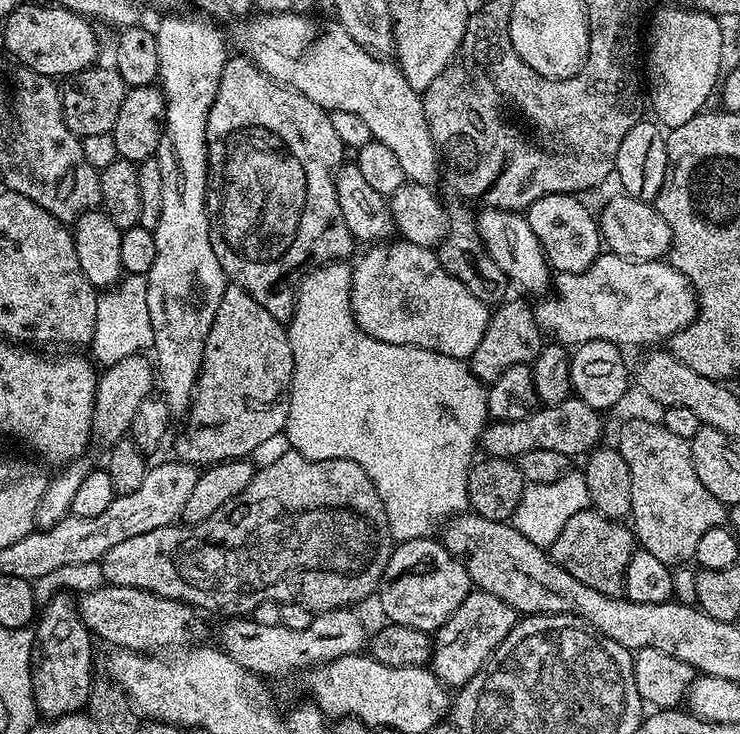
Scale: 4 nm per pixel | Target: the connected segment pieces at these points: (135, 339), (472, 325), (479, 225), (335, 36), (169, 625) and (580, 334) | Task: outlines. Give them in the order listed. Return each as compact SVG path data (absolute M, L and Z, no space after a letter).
M129 273L111 290L105 291L96 302L96 333L92 336L91 355L100 366L117 364L122 358L144 354L152 342L150 306L146 306L148 277Z
M403 238L369 248L372 249L352 268L352 313L357 326L367 336L398 346L434 350L438 354L446 354L462 361L467 361L475 354L478 344L486 334L489 305L474 298L474 294L470 294L470 290L466 290L466 286L462 286L458 278L451 276L440 265L439 255L433 249L412 244Z
M488 206L483 210L485 212L480 217L475 217L474 227L490 258L498 262L498 270L502 270L502 274L506 274L515 287L517 284L528 292L547 293L550 288L548 260L544 257L538 238L534 238L534 230L530 230L527 215L507 212L505 208L495 206Z
M299 12L256 14L247 22L236 24L232 36L230 32L230 40L271 80L301 92L329 113L349 111L358 115L369 126L373 140L390 146L411 183L435 185L439 176L441 179L442 165L426 126L421 93L406 82L395 63L387 64L384 61L387 59L367 52L346 34L339 22L332 22L329 28L321 30L320 37L316 37L316 24L308 19L312 18Z
M105 583L103 587L90 589L78 600L80 616L97 641L105 640L113 649L128 648L145 654L159 653L159 648L168 648L171 644L189 643L188 631L194 615L189 605L134 586Z
M610 251L578 274L559 273L554 291L541 300L534 308L537 325L555 343L565 346L595 340L656 346L659 340L671 341L674 334L693 324L698 311L691 282L673 264L663 259L631 260Z

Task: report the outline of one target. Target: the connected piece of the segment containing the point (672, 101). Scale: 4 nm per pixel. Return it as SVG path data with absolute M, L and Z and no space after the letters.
M679 4L664 6L658 9L646 30L646 49L644 52L644 84L646 87L646 100L652 115L659 125L671 130L682 126L690 118L696 116L707 104L708 96L715 91L722 71L722 52L724 40L722 38L721 24L717 17L706 12L698 12L683 8Z

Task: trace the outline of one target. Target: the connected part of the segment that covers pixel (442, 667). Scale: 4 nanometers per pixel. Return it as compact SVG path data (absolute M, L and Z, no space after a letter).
M473 590L450 614L445 624L437 628L434 633L434 647L430 667L432 673L440 679L445 686L452 690L459 690L494 654L494 650L506 638L512 627L516 625L518 613L509 604L502 602L502 598L494 598L494 594Z

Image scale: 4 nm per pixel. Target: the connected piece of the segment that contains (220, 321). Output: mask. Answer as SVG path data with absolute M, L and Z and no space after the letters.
M229 283L222 294L222 302L218 302L218 314L214 314L214 322L206 338L200 377L196 380L192 405L186 413L188 425L176 440L175 459L186 464L207 466L218 464L221 460L248 458L255 448L262 447L279 432L281 435L288 427L293 370L294 358L287 327L276 320L270 310L258 306L246 290Z

